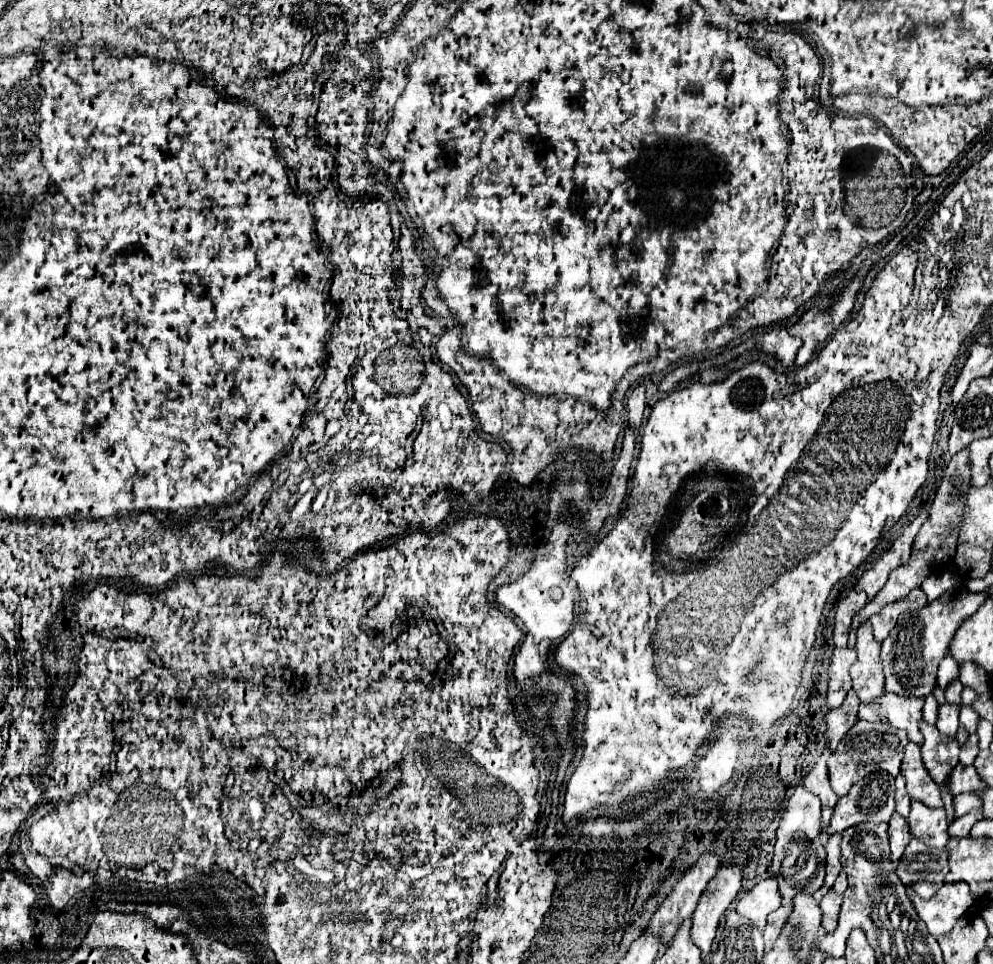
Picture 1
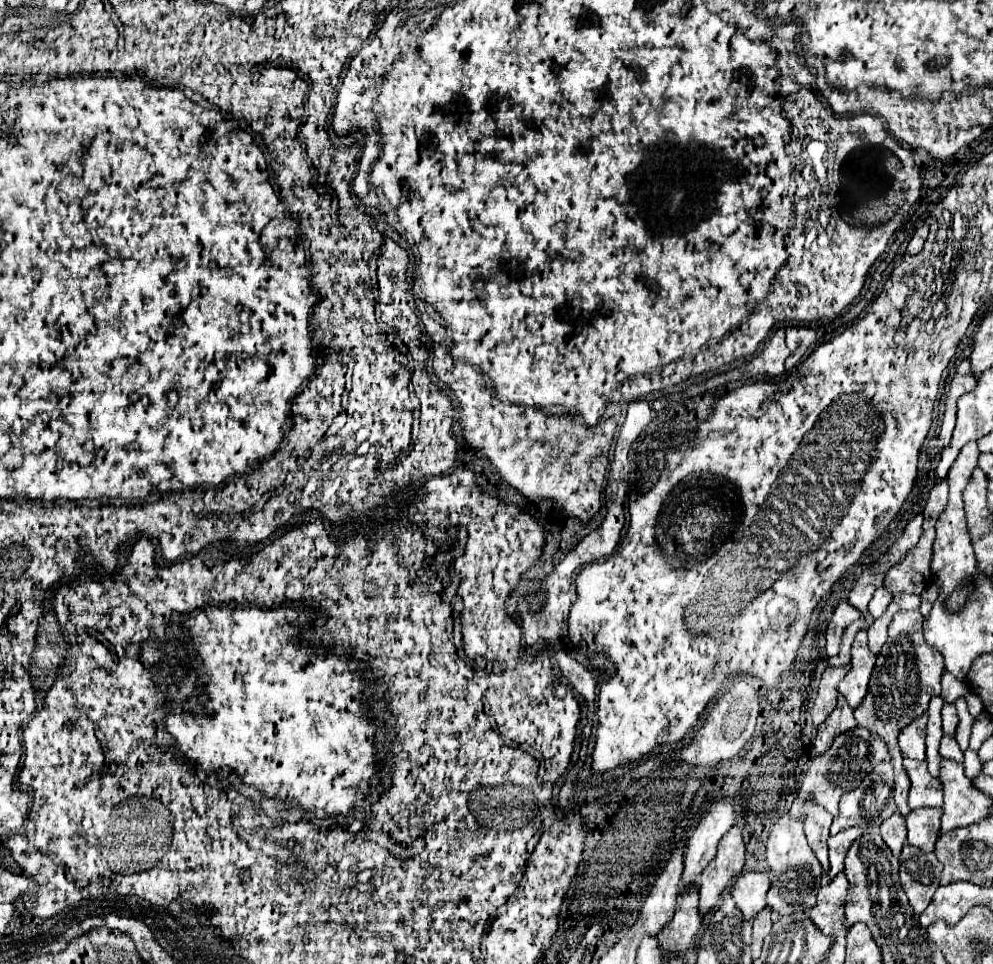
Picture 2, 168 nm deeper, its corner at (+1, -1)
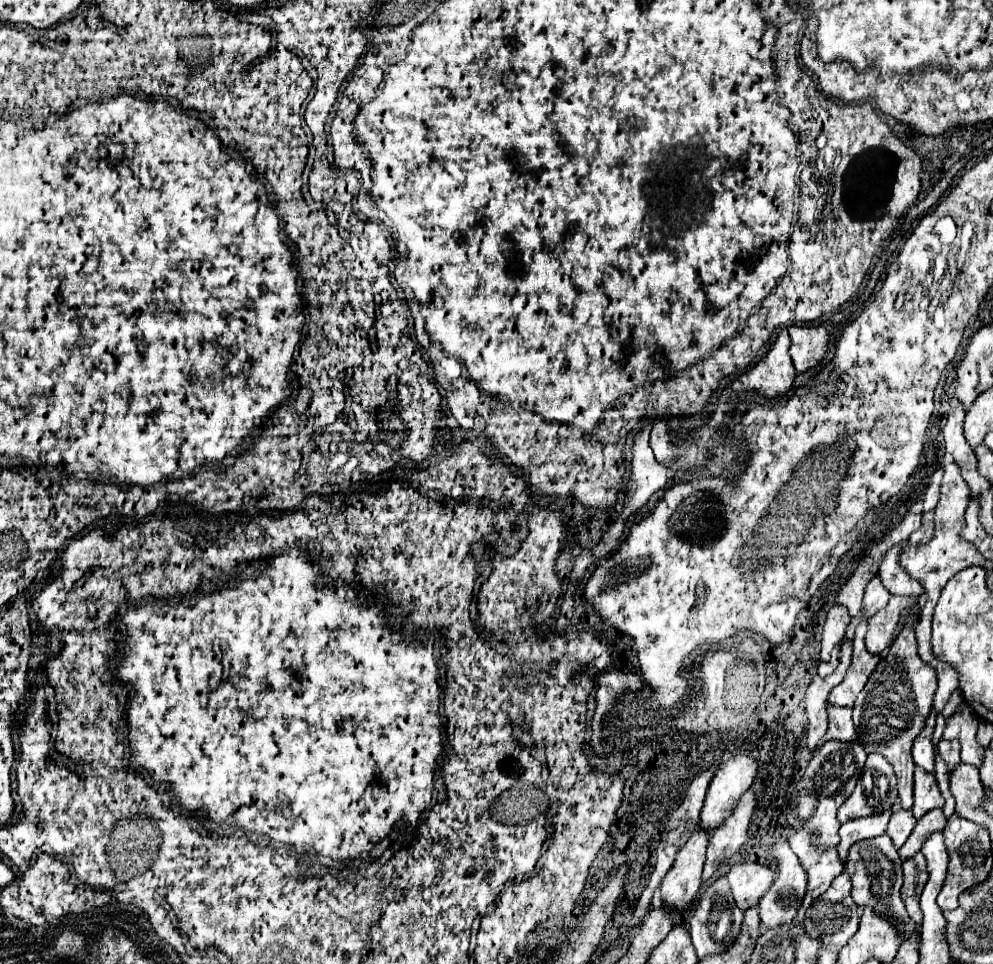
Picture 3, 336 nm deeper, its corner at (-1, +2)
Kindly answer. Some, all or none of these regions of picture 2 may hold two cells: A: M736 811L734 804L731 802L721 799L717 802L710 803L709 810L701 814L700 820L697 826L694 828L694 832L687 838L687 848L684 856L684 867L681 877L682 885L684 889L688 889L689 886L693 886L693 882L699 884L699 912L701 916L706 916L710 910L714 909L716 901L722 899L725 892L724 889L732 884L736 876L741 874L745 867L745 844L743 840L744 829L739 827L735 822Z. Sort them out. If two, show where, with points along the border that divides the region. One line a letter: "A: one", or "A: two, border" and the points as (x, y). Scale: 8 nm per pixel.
A: two, border (736, 823), (719, 839), (715, 854), (698, 876), (698, 881)

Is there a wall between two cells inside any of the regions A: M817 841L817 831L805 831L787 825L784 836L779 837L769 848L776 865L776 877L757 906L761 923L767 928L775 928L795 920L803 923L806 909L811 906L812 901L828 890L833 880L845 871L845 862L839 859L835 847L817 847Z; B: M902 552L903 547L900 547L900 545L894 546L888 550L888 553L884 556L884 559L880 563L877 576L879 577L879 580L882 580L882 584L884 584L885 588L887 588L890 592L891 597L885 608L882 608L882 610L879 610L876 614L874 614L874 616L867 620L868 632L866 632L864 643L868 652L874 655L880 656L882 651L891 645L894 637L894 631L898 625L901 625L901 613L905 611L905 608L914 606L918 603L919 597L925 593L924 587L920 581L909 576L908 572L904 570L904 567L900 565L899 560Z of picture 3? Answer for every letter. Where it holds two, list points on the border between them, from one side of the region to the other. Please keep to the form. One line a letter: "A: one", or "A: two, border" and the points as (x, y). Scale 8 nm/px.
A: two, border (784, 835), (791, 850), (807, 873), (806, 890), (801, 904), (795, 913), (796, 919)
B: two, border (891, 595), (915, 594), (918, 597)

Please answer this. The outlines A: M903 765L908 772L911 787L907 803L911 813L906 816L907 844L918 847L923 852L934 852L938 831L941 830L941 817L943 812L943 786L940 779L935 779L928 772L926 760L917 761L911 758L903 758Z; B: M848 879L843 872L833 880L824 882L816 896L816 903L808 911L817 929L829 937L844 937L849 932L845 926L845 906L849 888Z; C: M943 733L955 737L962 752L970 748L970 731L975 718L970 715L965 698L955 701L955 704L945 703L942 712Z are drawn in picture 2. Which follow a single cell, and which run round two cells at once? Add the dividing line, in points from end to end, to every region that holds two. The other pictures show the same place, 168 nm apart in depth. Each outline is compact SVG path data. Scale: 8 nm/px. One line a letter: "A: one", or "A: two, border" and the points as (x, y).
A: two, border (940, 808), (922, 806), (911, 810)
B: one
C: two, border (955, 704), (958, 717), (955, 736)

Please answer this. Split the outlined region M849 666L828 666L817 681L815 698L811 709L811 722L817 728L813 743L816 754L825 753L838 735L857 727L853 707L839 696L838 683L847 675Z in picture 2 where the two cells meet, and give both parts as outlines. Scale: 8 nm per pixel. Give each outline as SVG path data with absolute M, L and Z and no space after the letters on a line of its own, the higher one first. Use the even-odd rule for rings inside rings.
M828 666L822 673L822 677L817 681L815 698L811 709L811 722L817 728L824 723L832 710L836 708L838 693L838 683L847 675L849 666L831 667Z
M838 696L836 708L828 715L824 723L817 727L817 734L813 743L816 754L825 753L832 746L838 735L845 734L857 727L856 718L853 715L853 707L846 703L843 696Z

